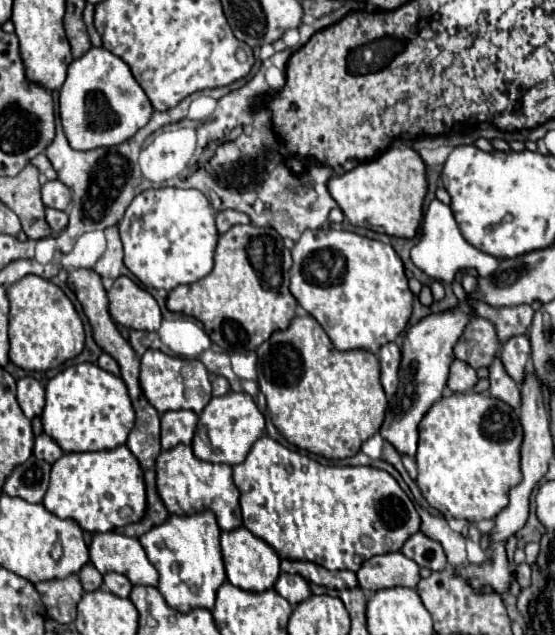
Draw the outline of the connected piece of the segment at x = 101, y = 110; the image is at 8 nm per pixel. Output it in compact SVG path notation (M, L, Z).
M91 47L69 65L67 81L59 97L59 117L65 137L73 149L89 151L113 147L131 139L153 115L153 105L143 87L133 79L129 67L111 51Z

